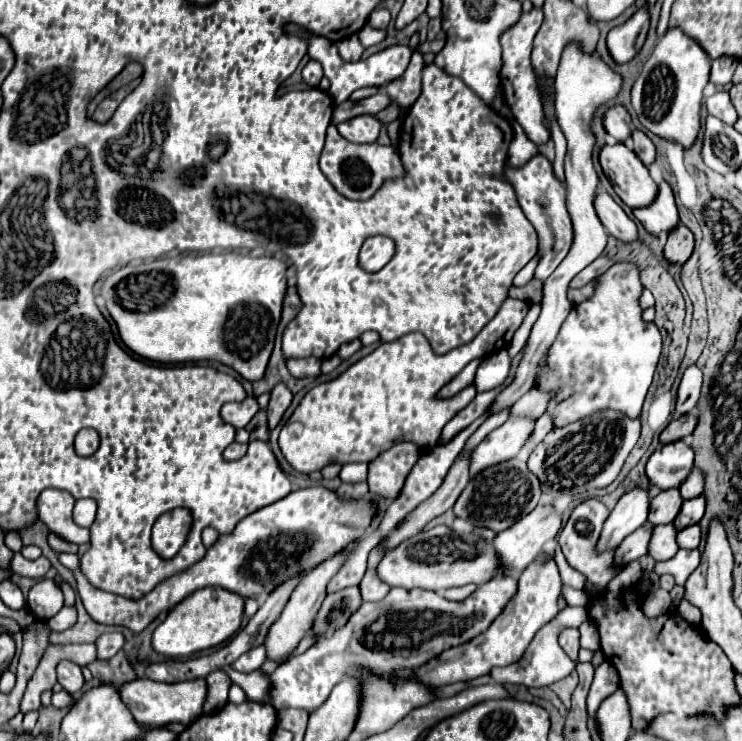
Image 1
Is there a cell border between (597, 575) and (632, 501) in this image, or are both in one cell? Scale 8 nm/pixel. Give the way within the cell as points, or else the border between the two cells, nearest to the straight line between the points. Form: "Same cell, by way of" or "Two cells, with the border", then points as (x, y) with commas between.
Two cells, with the border (610, 509), (609, 517), (607, 518), (607, 521), (603, 524), (600, 533), (600, 539), (597, 540), (595, 548), (598, 551), (613, 550)

